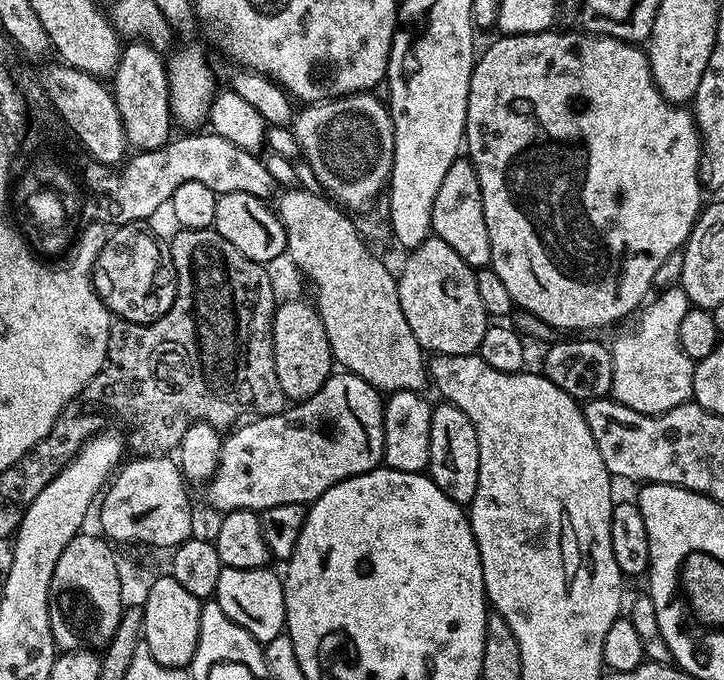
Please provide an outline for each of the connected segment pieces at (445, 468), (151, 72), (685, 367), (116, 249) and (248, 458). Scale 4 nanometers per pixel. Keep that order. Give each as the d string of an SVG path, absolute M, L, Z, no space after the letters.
M447 402L437 403L430 418L430 458L427 475L432 477L436 485L461 506L471 505L474 494L478 490L478 466L480 451L478 450L478 434L474 422L458 410L458 406Z
M147 42L125 43L116 71L110 77L110 87L129 149L137 153L158 150L169 141L174 121L168 102L168 70L165 57L157 49Z
M673 286L658 292L639 309L636 325L610 344L614 362L611 399L647 416L657 416L689 403L696 369L693 360L682 350L678 334L678 326L682 326L682 318L686 318L690 307L686 290Z
M144 222L113 227L92 267L92 285L113 317L152 324L168 313L178 293L169 245Z
M337 371L328 377L327 382L314 394L309 400L302 400L285 407L283 412L273 416L257 416L233 427L231 431L223 437L220 446L220 461L216 467L216 472L212 475L211 480L207 481L208 500L217 508L217 513L237 512L246 510L257 514L264 512L270 506L282 506L283 504L302 504L311 505L313 500L317 500L323 492L330 490L338 482L350 479L351 476L373 472L376 468L381 467L384 459L384 400L381 393L373 384L368 384L360 376L354 375L353 372Z

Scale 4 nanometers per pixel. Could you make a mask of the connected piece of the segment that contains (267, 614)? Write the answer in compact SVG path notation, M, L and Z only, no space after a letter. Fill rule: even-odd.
M221 567L218 586L214 597L216 604L222 606L226 618L238 622L260 645L269 644L278 638L286 628L286 606L284 605L284 581L281 573L271 572L271 567L226 568Z

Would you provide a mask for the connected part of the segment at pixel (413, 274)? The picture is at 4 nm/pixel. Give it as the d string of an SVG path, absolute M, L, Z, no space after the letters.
M434 234L429 235L428 239L422 241L417 248L411 249L405 256L408 257L404 260L404 269L398 272L398 279L396 281L398 286L398 302L402 302L402 314L406 314L406 322L410 322L410 330L414 330L414 338L418 338L420 347L424 349L425 353L437 356L473 355L479 349L482 342L482 334L486 334L486 330L490 326L490 317L482 306L482 298L478 295L478 282L476 281L476 273L473 268L466 262L462 262L462 258L458 258L458 254L454 254L454 250L450 250L450 246L446 246L446 242L442 242Z

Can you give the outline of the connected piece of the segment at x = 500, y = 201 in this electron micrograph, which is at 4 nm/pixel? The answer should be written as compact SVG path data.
M583 30L577 32L531 32L521 36L501 35L484 53L479 53L478 59L472 66L472 77L470 78L470 90L468 91L468 105L466 106L466 126L464 127L464 138L466 141L466 156L471 160L474 170L478 174L478 182L482 190L482 210L486 218L486 230L490 234L490 254L492 263L490 267L502 278L506 290L510 290L510 298L517 309L523 310L529 316L537 316L542 322L548 324L549 329L561 328L564 334L588 334L591 328L604 328L607 324L616 324L623 316L631 317L645 303L646 297L653 291L652 283L660 272L660 267L679 253L684 245L688 243L688 236L692 232L696 220L700 217L702 203L700 204L700 161L702 159L702 145L700 143L700 131L696 128L696 117L692 115L687 107L672 104L661 94L652 77L648 53L643 47L635 44L627 44L621 40L615 40L609 36L594 36Z

